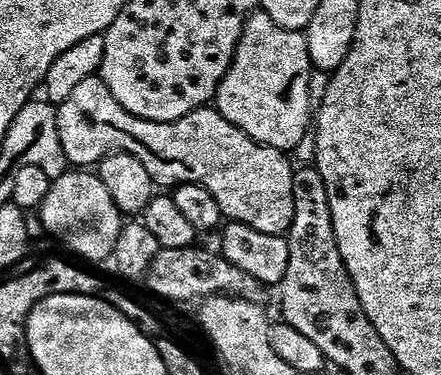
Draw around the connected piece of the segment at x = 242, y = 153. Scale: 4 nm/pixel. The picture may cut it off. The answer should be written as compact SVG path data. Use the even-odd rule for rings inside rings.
M93 77L82 81L82 85L77 85L74 93L70 93L70 97L66 97L66 101L59 104L56 120L58 121L58 137L62 149L66 153L69 164L76 169L92 169L95 163L103 161L107 155L110 157L128 156L130 158L138 158L142 161L142 165L146 167L150 177L156 185L164 189L175 189L182 186L183 183L193 183L194 185L202 185L202 189L210 189L210 193L214 193L214 201L218 201L221 216L225 220L241 223L242 225L250 225L250 229L258 229L258 233L270 233L271 235L287 236L288 231L292 228L294 221L294 166L287 154L273 147L264 147L260 143L256 143L246 133L242 133L242 129L238 129L234 125L230 125L230 121L226 121L226 117L222 117L220 112L211 106L199 107L194 113L190 113L186 117L182 117L178 121L170 121L169 123L155 123L154 121L146 121L134 117L130 113L126 113L126 109L122 109L122 105L118 105L118 101L114 101L114 93L110 93L110 89L106 89L106 85L99 77Z

